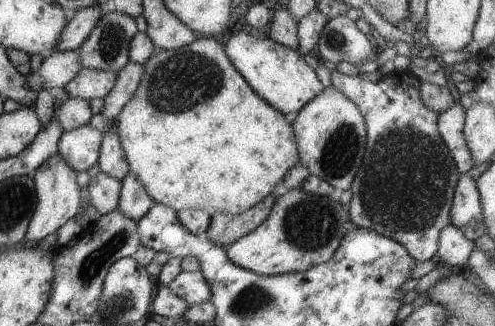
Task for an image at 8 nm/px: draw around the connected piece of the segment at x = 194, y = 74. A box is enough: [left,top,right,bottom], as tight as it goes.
[112,36,300,214]

